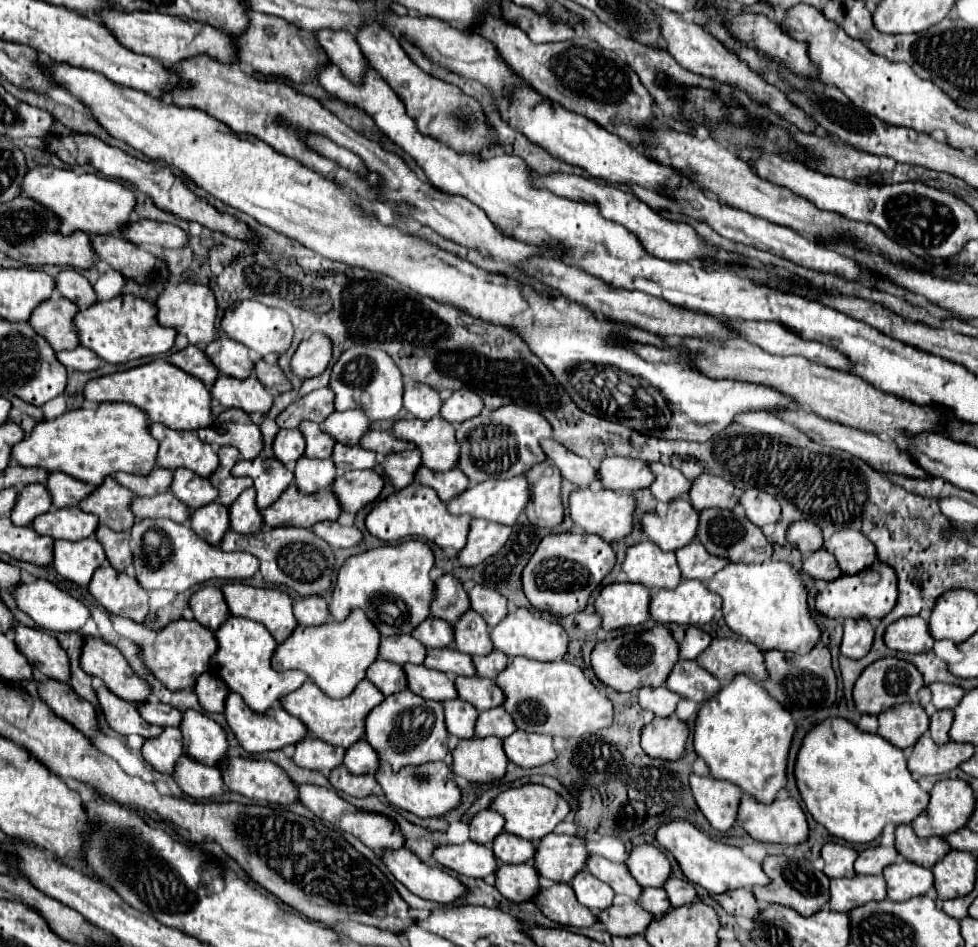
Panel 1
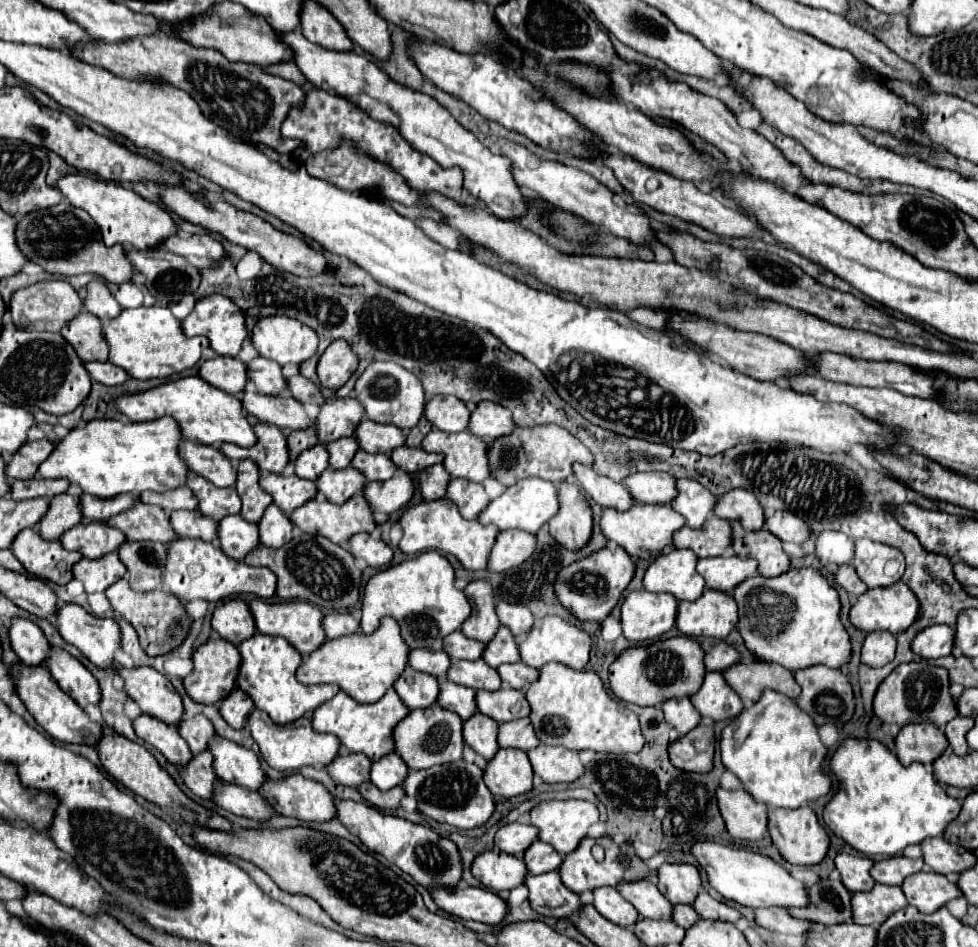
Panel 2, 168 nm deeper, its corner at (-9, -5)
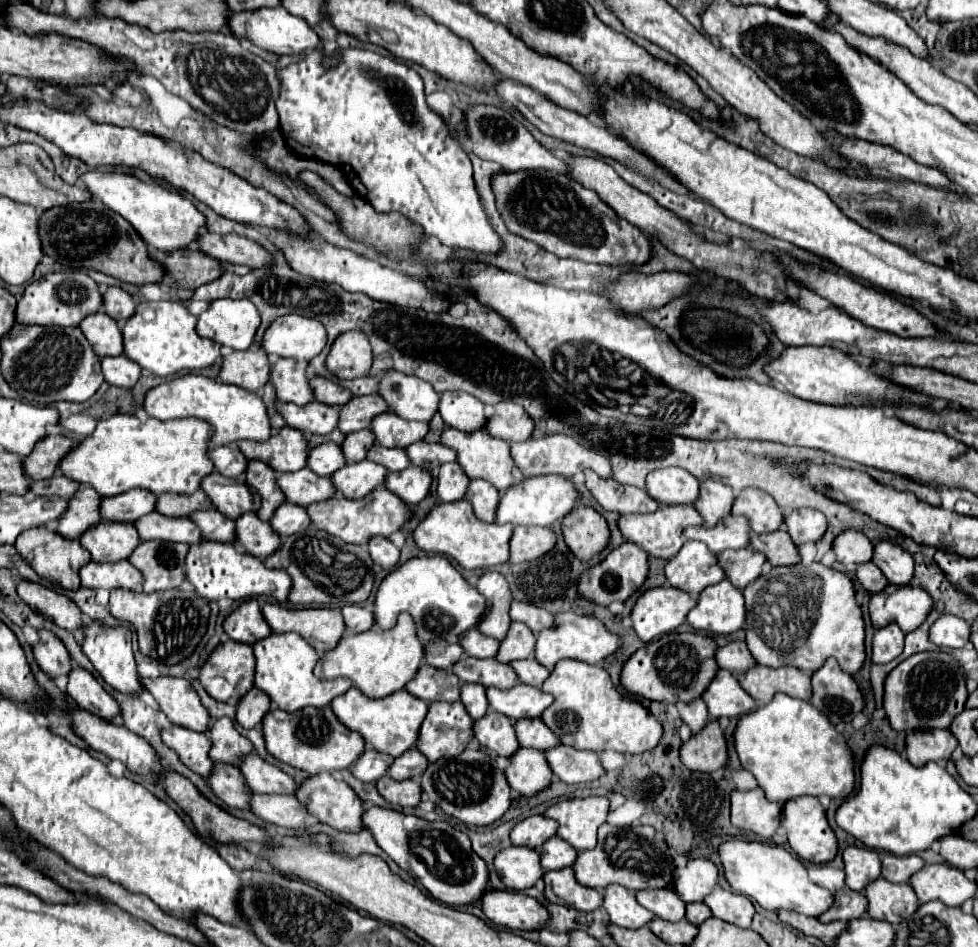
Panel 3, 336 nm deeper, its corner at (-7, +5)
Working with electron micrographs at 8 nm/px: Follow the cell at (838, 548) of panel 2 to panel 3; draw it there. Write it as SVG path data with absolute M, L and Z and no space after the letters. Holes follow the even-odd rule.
M846 530L846 534L838 536L834 542L834 554L838 556L838 562L844 566L848 564L864 564L870 562L874 556L874 544L866 534L856 530Z

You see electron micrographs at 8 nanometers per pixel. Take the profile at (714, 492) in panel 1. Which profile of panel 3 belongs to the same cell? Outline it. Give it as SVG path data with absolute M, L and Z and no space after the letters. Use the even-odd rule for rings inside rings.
M742 490L734 500L732 514L746 516L750 528L758 534L776 532L784 524L784 512L778 508L774 498L762 494L762 490Z

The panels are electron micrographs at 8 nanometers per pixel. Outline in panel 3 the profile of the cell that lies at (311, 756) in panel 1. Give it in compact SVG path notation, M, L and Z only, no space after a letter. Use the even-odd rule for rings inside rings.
M366 748L366 754L362 754L362 758L352 766L352 774L362 782L374 784L388 772L392 762L394 762L392 756L376 752L372 748Z

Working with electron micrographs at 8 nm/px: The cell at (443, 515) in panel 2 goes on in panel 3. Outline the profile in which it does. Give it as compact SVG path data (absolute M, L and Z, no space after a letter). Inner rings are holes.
M466 500L460 502L442 502L438 504L416 528L414 540L420 550L428 554L440 554L446 558L456 560L464 570L490 570L498 564L508 562L510 548L508 542L512 538L514 526L502 526L502 524L486 524L474 516L472 504Z

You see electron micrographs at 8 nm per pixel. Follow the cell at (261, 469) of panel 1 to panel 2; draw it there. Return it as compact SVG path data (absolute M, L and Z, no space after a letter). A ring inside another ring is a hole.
M266 474L260 476L260 488L268 492L274 504L284 512L290 514L294 508L302 506L304 502L316 496L316 482L298 478L296 474Z

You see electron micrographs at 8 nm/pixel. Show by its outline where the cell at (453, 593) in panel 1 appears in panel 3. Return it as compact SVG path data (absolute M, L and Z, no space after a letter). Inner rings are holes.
M486 572L480 580L476 590L486 596L488 600L488 612L486 618L478 624L478 630L486 636L492 636L496 640L504 640L510 628L510 604L512 604L512 592L508 588L508 582L500 572Z

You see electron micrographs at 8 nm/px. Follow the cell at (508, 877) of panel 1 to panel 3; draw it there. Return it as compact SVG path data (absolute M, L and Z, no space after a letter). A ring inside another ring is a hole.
M572 868L546 872L544 882L546 882L544 896L550 902L556 902L556 904L562 904L562 906L568 906L568 908L576 908L576 910L582 910L582 912L598 910L604 902L604 892L582 886L576 880Z

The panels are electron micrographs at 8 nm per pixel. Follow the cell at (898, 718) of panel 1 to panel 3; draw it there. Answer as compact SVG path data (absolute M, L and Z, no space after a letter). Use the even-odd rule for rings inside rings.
M950 730L910 732L906 738L906 754L914 766L924 766L928 762L938 760L950 760L956 746L958 740Z

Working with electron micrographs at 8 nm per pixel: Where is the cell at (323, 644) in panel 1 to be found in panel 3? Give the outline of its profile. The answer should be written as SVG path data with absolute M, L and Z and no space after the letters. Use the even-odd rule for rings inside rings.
M400 614L398 624L392 630L368 630L354 636L344 636L342 642L326 652L314 674L318 678L350 678L356 688L360 688L368 698L386 698L404 686L416 676L418 668L424 664L424 646L416 636L416 626L410 614Z

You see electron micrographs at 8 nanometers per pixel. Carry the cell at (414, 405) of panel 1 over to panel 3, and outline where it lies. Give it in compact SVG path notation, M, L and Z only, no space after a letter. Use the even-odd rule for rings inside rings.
M444 392L440 402L440 414L450 428L462 432L484 430L488 424L484 404L466 392Z

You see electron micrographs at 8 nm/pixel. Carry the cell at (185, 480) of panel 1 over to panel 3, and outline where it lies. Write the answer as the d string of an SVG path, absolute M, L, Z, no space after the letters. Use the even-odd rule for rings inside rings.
M214 472L202 480L202 490L208 494L214 506L230 520L236 520L246 512L258 512L260 508L258 494L244 480L226 478Z

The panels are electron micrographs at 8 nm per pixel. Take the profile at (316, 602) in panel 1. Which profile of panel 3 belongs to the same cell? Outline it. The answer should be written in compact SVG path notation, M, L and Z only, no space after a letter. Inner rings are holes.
M356 604L342 606L340 612L346 618L346 634L360 634L374 628L374 622L376 622L374 614L364 610L362 606L356 606Z

